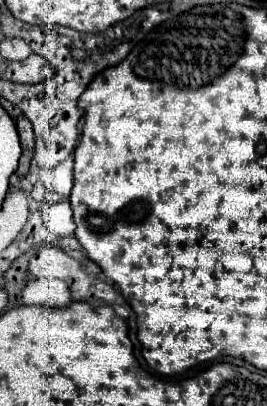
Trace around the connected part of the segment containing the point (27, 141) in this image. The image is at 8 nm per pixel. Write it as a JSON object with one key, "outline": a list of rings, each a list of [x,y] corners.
{"outline":[[[25,116],[17,118],[17,130],[19,130],[19,138],[21,138],[21,148],[23,148],[17,174],[25,176],[29,172],[29,168],[31,168],[31,160],[35,156],[35,132],[33,132],[31,122]]]}

